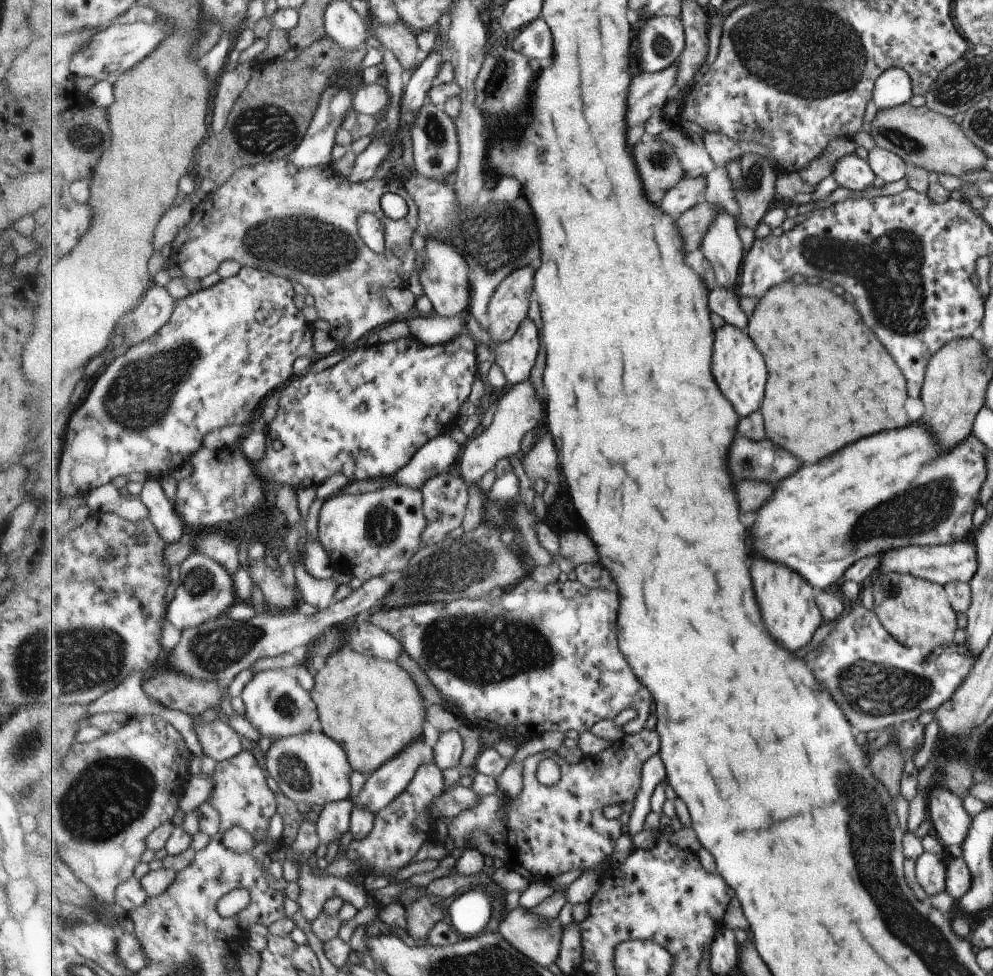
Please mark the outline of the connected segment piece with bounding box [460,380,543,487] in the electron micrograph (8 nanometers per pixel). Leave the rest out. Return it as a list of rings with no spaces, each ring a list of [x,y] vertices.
[[[530,380],[514,385],[512,390],[500,398],[490,426],[480,435],[468,441],[463,450],[460,459],[460,474],[467,486],[470,487],[473,483],[479,482],[489,470],[497,466],[501,458],[511,459],[521,452],[523,436],[529,430],[535,430],[543,418],[542,403],[543,401],[537,396],[536,389]]]

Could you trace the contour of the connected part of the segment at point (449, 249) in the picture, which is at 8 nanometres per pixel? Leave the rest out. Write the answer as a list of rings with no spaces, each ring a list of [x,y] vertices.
[[[429,237],[425,244],[425,259],[418,280],[427,296],[433,302],[437,315],[456,317],[469,311],[472,286],[470,284],[470,266],[463,255],[447,241]]]

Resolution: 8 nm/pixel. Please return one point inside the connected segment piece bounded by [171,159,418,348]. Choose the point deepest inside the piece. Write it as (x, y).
(302, 224)

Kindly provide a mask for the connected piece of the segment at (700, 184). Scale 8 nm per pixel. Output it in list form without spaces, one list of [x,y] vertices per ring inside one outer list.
[[[703,175],[695,178],[687,177],[674,186],[671,192],[667,192],[667,196],[661,202],[661,208],[679,218],[683,212],[702,200],[709,184],[709,177]]]

